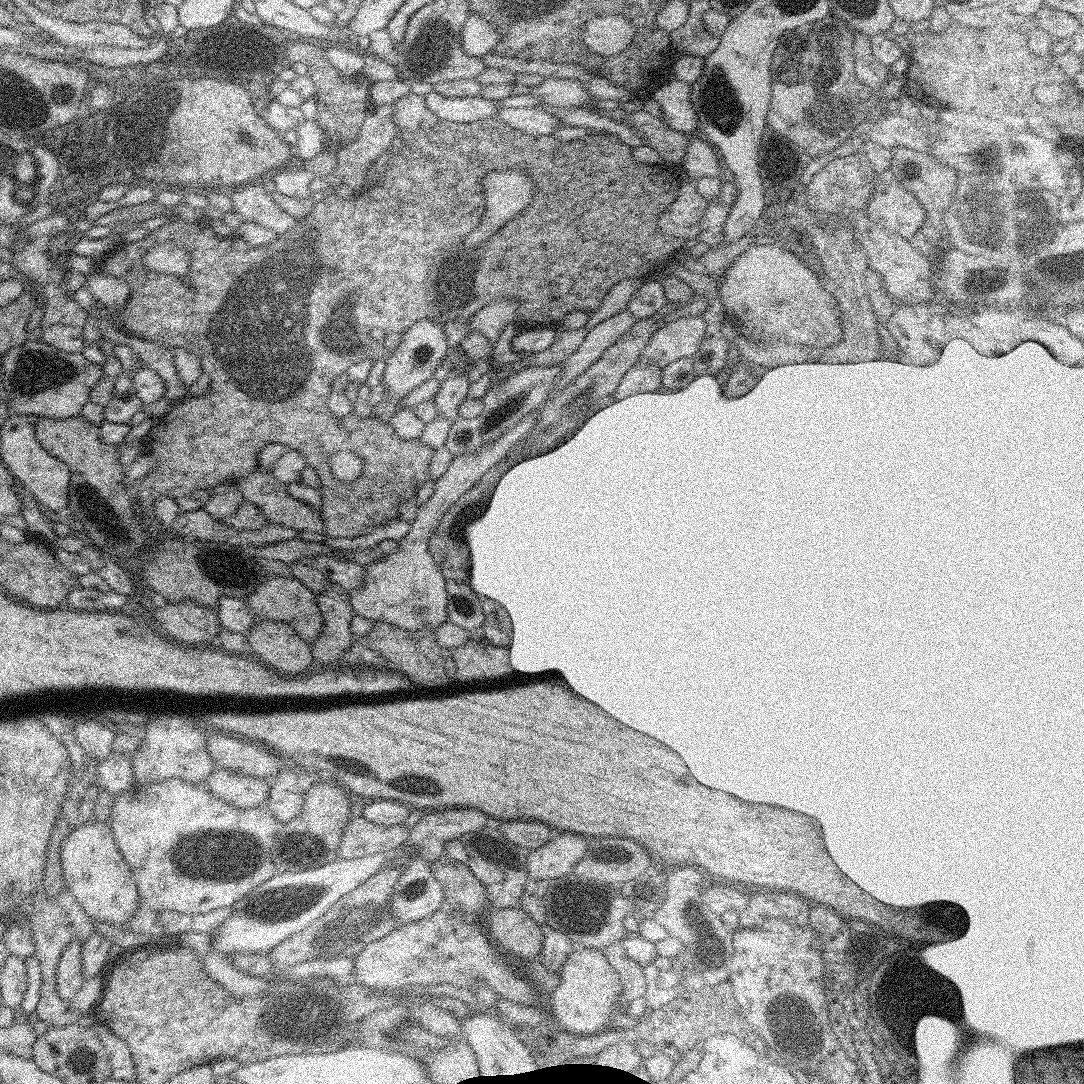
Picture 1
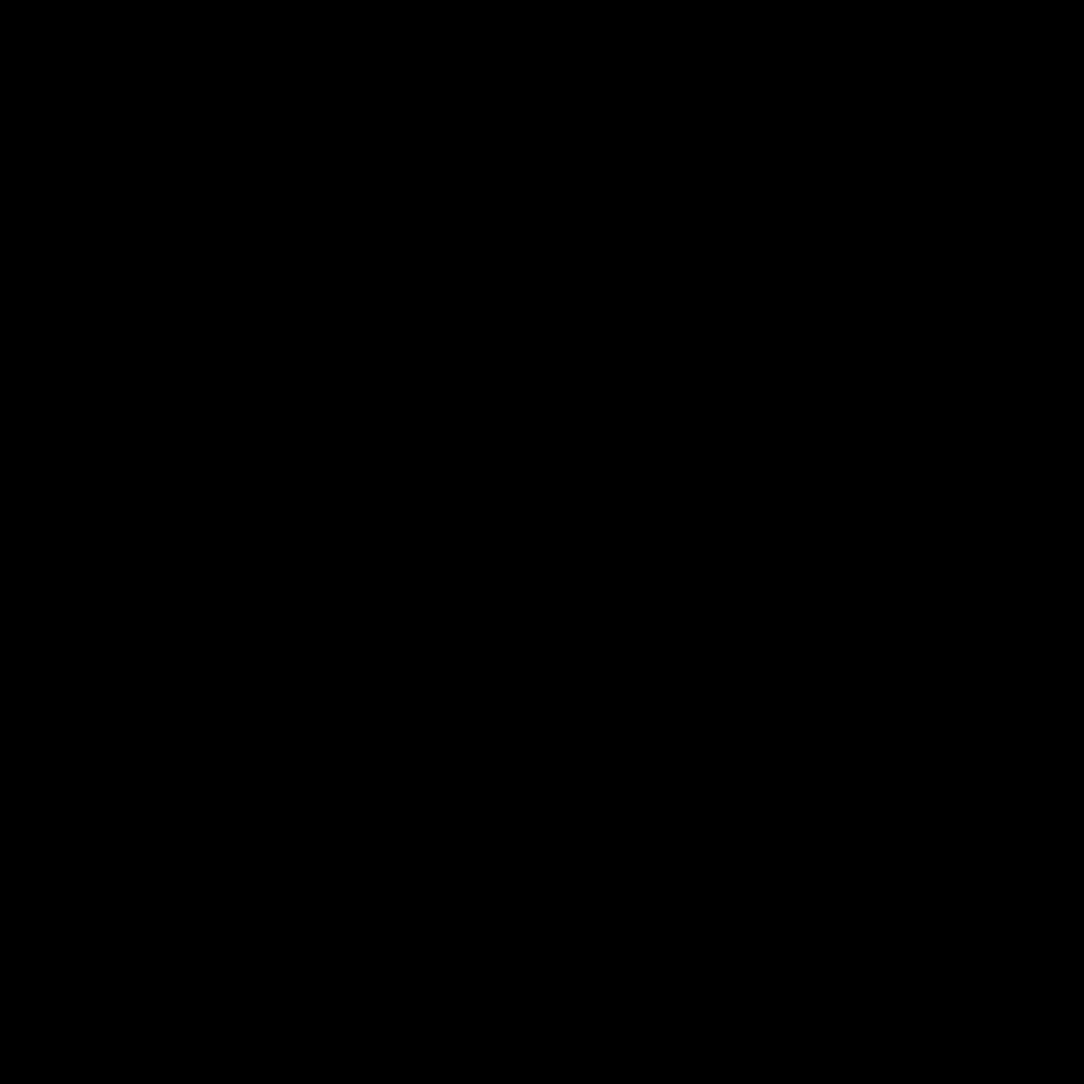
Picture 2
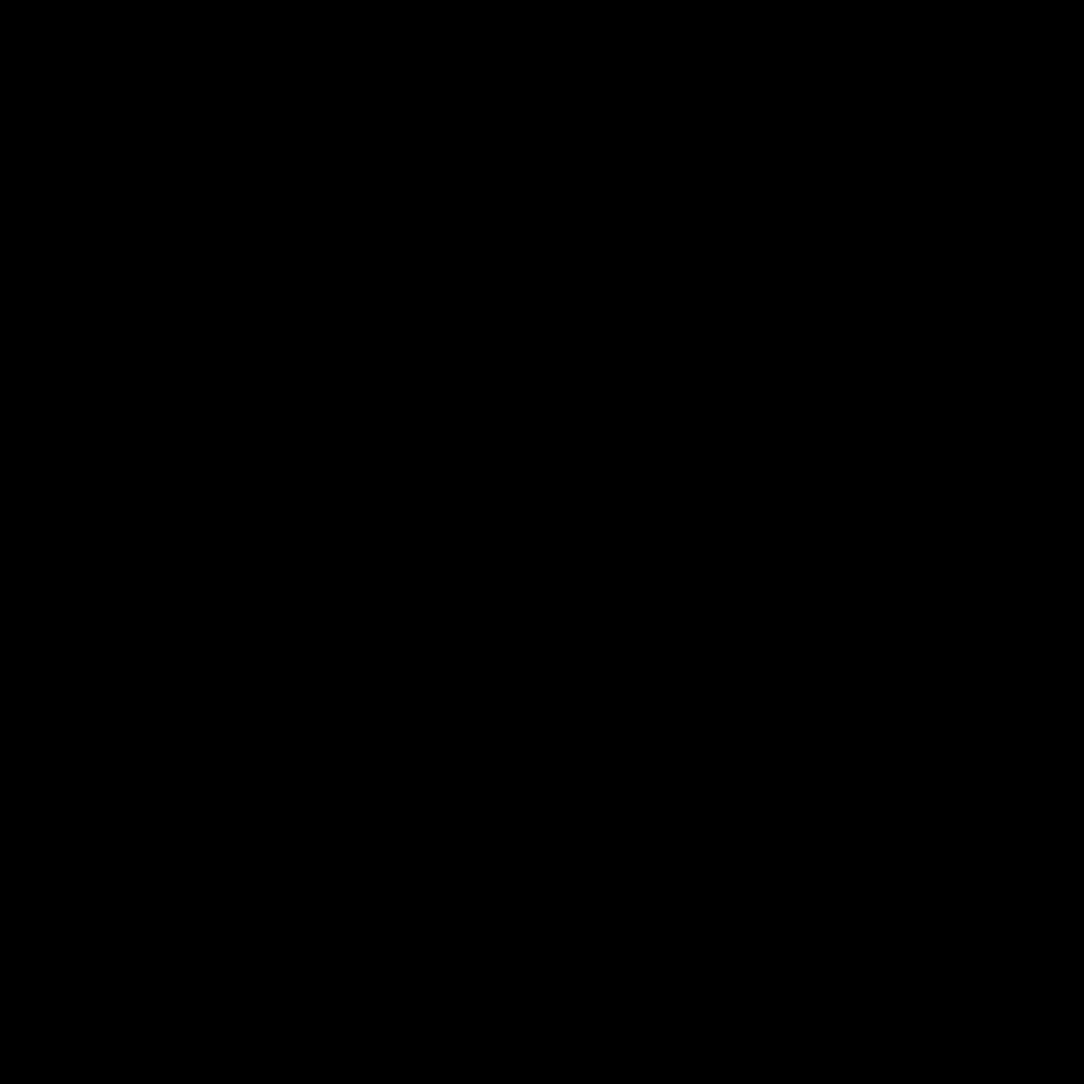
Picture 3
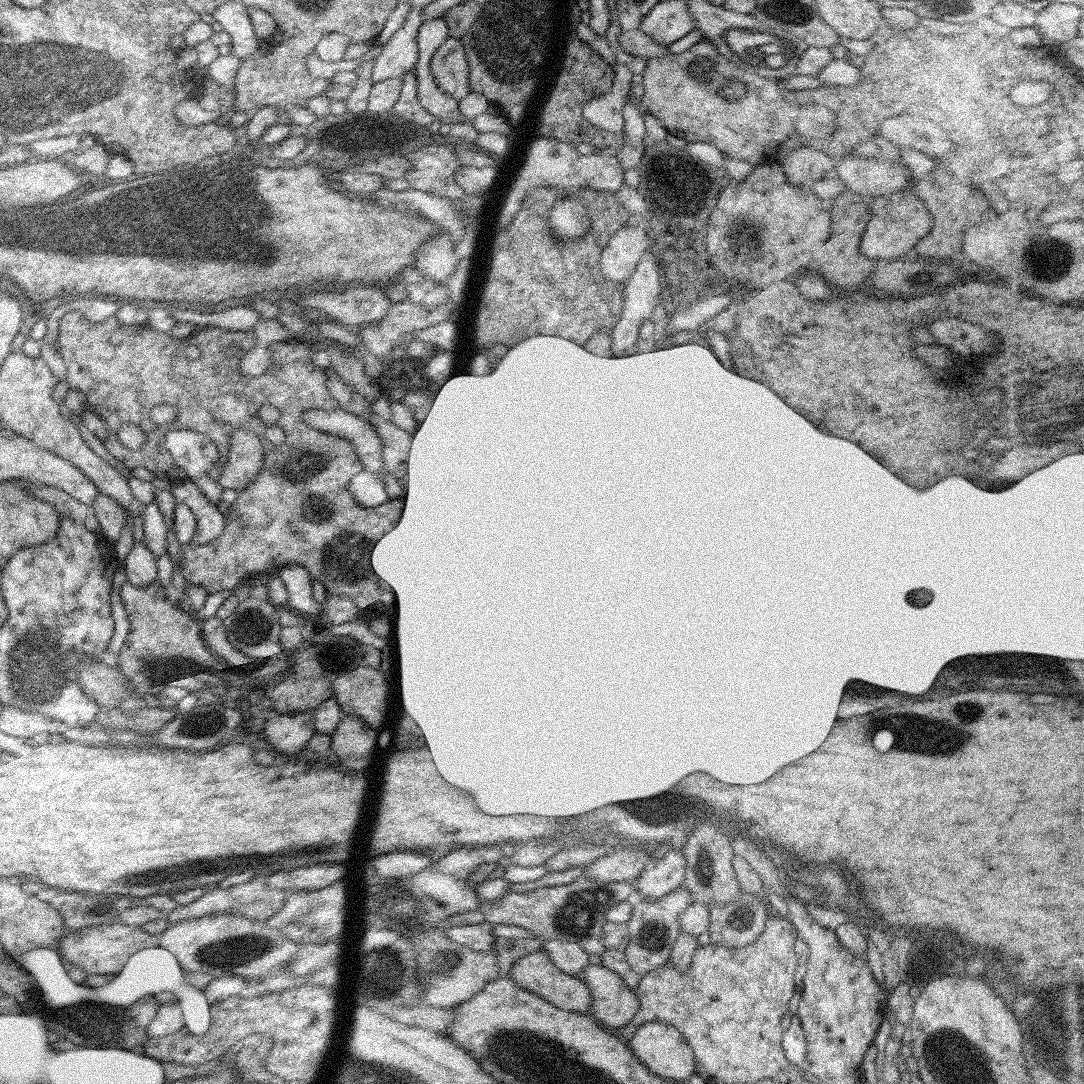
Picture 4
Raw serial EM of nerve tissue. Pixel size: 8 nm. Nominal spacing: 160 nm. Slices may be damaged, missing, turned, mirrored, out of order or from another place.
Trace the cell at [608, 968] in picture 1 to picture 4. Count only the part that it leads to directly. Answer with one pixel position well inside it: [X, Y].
[665, 1051]

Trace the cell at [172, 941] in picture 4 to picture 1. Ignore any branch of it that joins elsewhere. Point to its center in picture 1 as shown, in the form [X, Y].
[188, 852]

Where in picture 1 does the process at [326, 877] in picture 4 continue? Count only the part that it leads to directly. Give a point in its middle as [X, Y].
[248, 757]

